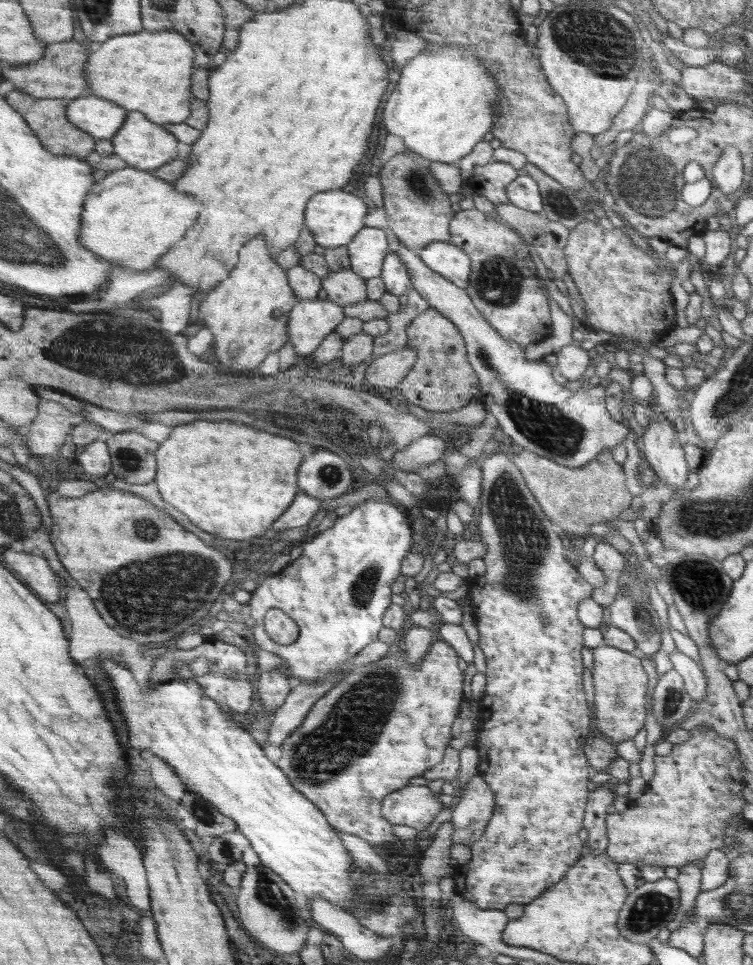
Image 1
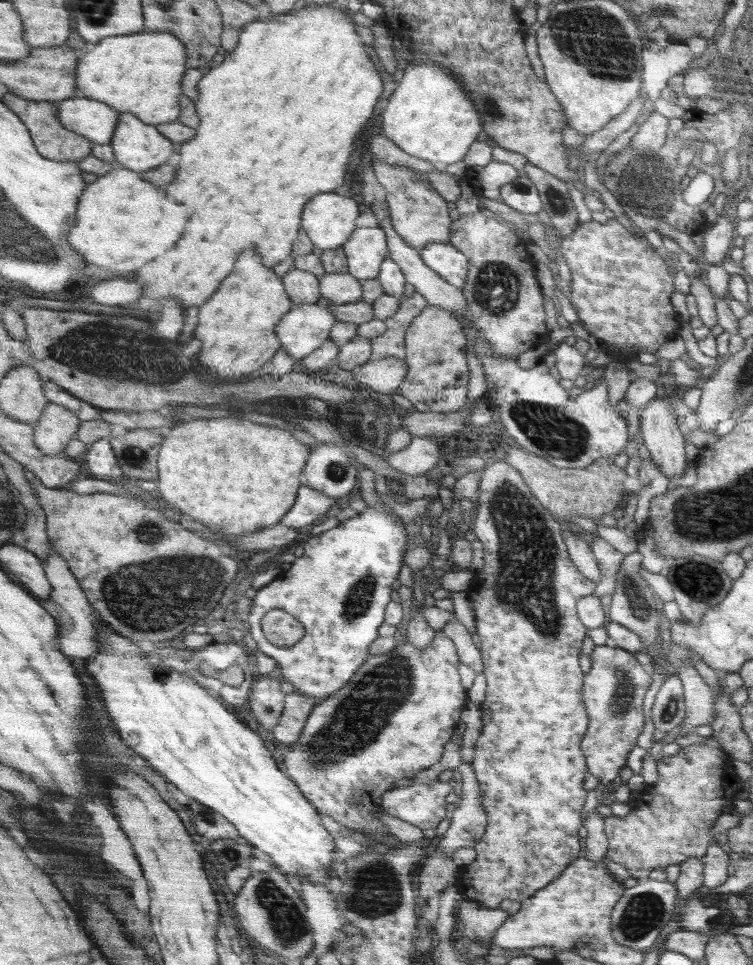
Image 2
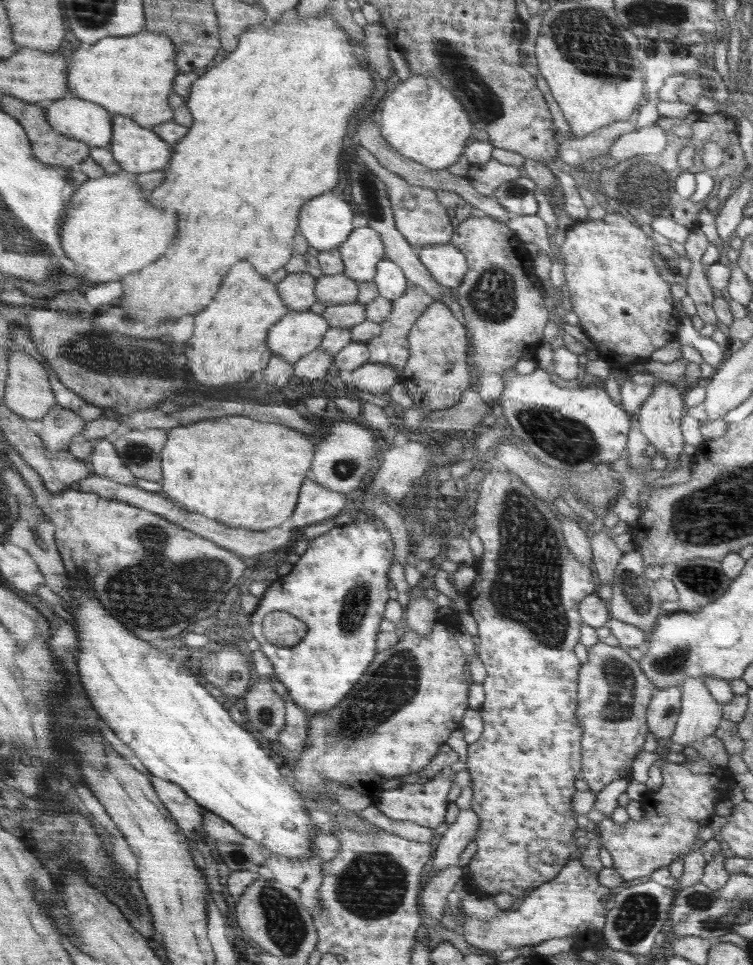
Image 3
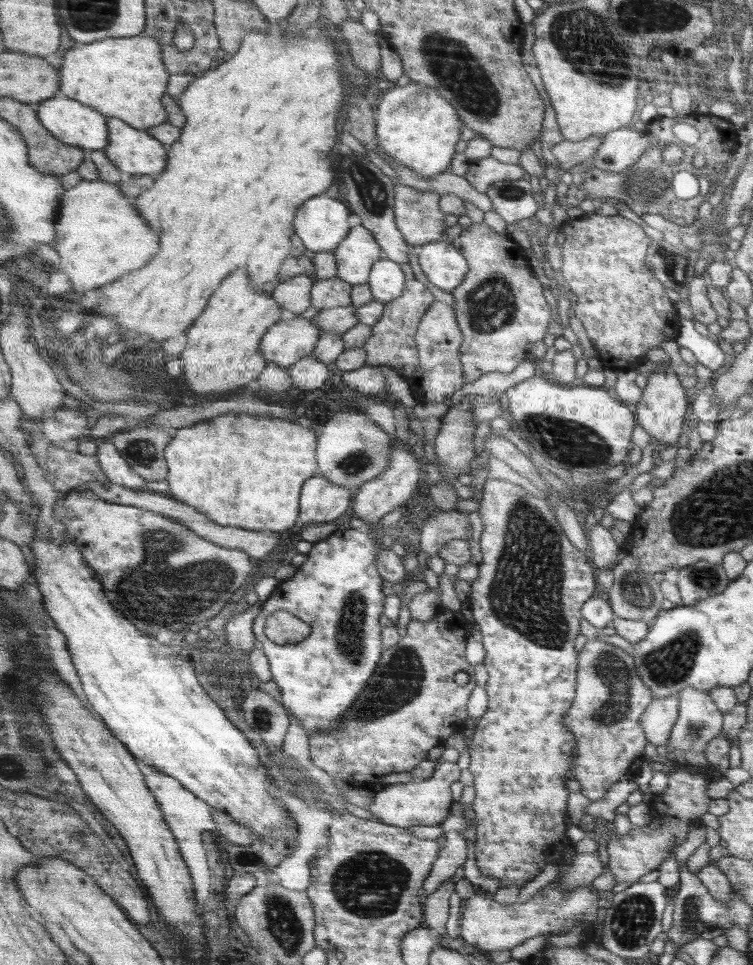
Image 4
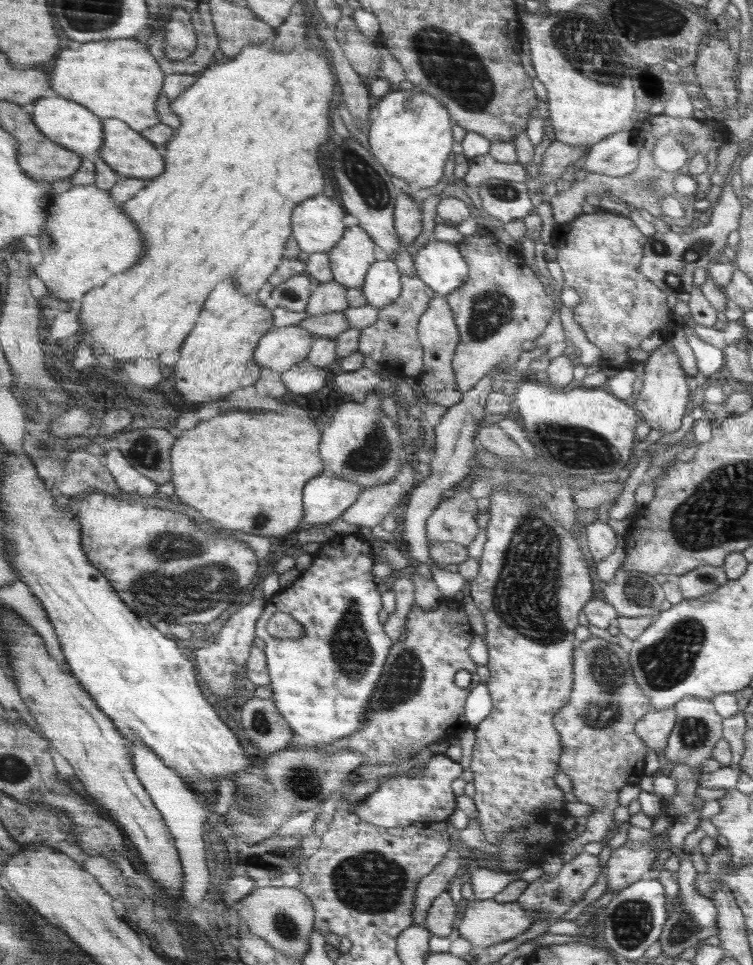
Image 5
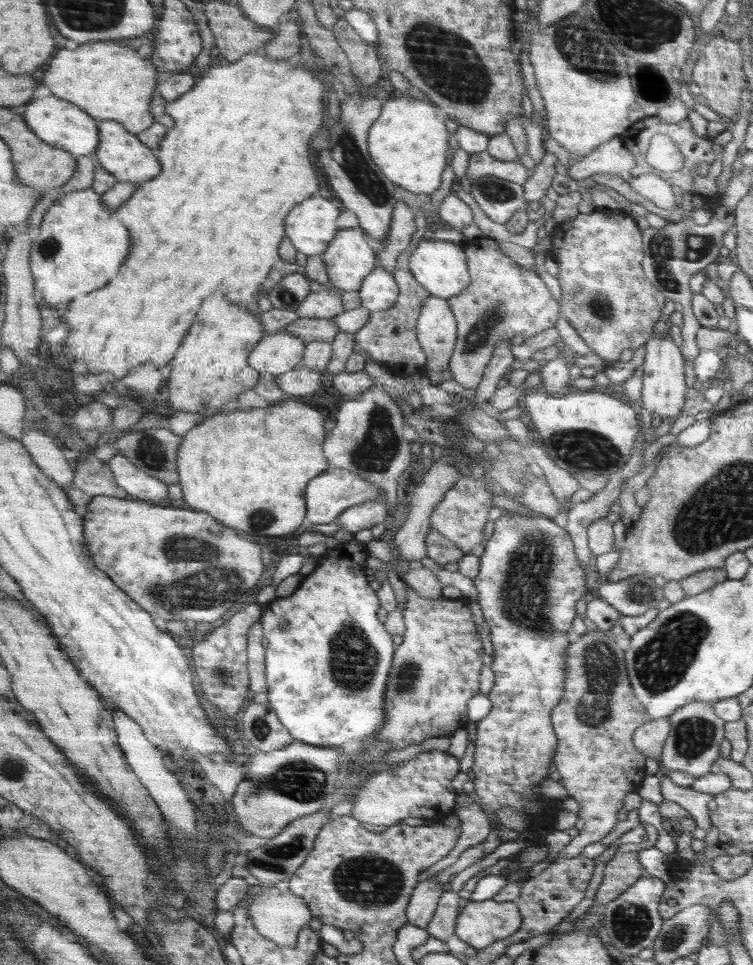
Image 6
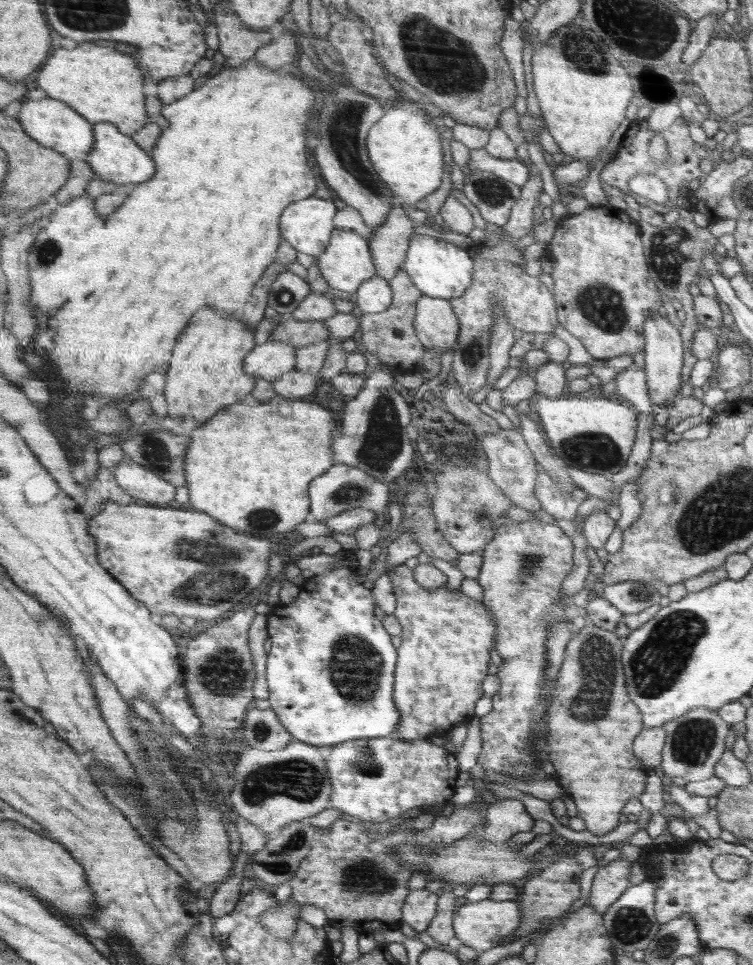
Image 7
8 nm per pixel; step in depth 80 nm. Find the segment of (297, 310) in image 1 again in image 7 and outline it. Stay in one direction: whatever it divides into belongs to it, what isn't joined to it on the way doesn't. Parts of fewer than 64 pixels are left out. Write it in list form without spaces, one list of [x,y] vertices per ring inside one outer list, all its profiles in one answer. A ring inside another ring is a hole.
[[[268,340],[262,345],[256,345],[246,356],[244,369],[256,379],[273,382],[279,376],[294,370],[298,350],[289,342]]]

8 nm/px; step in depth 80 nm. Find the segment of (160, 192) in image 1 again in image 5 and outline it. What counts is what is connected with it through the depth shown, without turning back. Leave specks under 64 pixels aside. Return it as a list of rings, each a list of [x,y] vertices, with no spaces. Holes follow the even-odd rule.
[[[96,184],[72,186],[69,190],[58,193],[51,204],[47,216],[47,231],[39,236],[42,262],[33,268],[35,275],[44,282],[48,294],[58,300],[76,300],[88,290],[102,286],[110,276],[124,272],[142,256],[142,240],[136,226],[120,212],[109,195],[108,189]]]

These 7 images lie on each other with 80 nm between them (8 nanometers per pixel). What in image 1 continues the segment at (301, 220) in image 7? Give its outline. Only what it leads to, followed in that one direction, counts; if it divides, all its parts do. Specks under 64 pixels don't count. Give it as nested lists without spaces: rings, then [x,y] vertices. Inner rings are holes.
[[[328,190],[314,196],[307,203],[305,212],[305,226],[312,233],[314,241],[324,249],[347,246],[355,238],[362,228],[362,219],[366,216],[368,208],[364,200],[360,200],[354,194],[342,192],[342,190]]]

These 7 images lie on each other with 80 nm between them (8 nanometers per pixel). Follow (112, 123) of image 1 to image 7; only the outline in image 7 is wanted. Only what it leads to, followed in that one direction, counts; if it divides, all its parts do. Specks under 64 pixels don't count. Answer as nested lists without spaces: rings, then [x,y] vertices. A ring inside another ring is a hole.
[[[50,97],[41,100],[26,99],[22,101],[18,120],[23,124],[23,128],[32,140],[38,141],[40,145],[48,146],[56,152],[63,153],[70,159],[88,155],[95,147],[95,126],[64,101]]]

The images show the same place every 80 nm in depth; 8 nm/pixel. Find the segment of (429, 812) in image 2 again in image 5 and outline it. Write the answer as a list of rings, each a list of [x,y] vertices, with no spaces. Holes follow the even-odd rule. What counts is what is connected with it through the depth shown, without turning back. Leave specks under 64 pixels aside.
[[[436,753],[423,764],[421,773],[415,777],[400,775],[384,779],[375,792],[358,802],[353,808],[353,813],[370,824],[386,828],[410,826],[412,822],[446,821],[456,808],[450,784],[460,774],[462,774],[462,766],[459,761],[452,760],[445,754]]]

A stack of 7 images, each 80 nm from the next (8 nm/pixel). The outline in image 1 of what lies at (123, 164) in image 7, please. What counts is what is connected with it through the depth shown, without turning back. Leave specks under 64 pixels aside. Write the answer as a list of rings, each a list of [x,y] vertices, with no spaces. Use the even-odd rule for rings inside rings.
[[[131,111],[122,130],[111,139],[113,154],[118,155],[126,164],[134,169],[150,171],[164,167],[176,159],[178,155],[178,138],[162,125],[148,120],[143,113]]]

